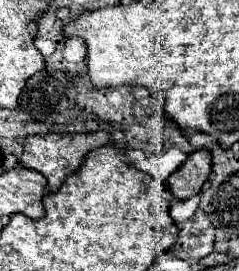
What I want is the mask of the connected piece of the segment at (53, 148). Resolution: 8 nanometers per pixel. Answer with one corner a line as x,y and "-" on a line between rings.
95,131
95,133
85,133
85,135
69,135
69,133
49,133
49,135
33,135
27,137
27,151
21,155
21,165
35,169
47,177
47,189
57,191
57,187
63,183
67,175
71,175
85,155
97,147
109,145
109,133
107,131

